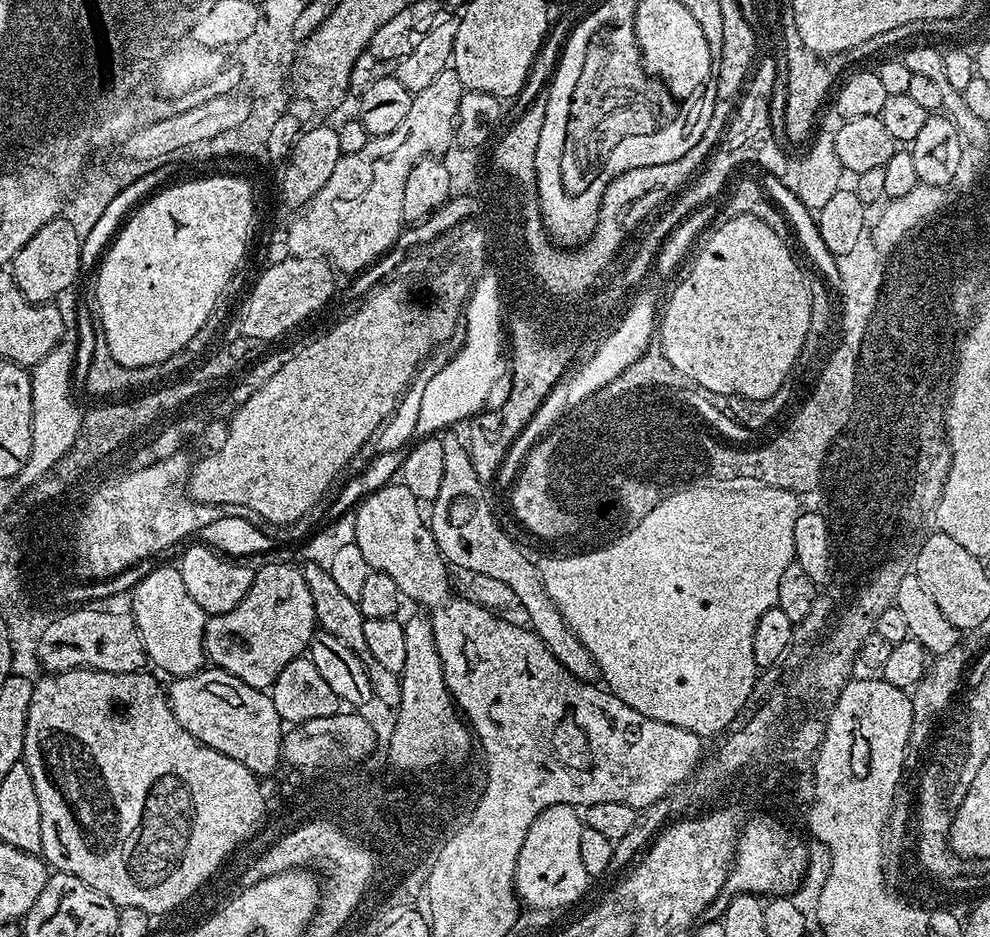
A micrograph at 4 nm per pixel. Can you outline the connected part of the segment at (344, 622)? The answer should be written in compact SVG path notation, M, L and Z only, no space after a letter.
M305 563L302 571L306 580L306 586L310 588L310 594L314 598L314 614L316 615L319 631L326 634L334 634L334 638L346 642L346 646L350 646L350 650L354 650L354 654L360 657L364 664L364 671L368 673L370 678L373 697L377 701L380 699L384 704L392 704L391 706L399 705L399 675L386 670L386 666L381 666L378 662L374 662L374 654L370 654L370 650L366 650L366 638L362 638L362 626L365 619L363 614L360 613L359 603L342 594L341 589L334 582L334 578L331 577L329 569L325 565Z

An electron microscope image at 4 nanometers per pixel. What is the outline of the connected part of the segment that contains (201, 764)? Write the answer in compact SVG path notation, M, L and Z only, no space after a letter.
M71 668L65 672L41 675L41 680L37 679L32 686L22 757L22 763L30 770L30 778L34 778L38 810L42 810L40 852L47 867L74 874L74 878L82 878L86 886L98 890L98 894L106 894L106 898L110 898L110 902L114 902L119 909L137 908L149 915L160 909L171 908L181 897L188 896L193 888L203 889L207 880L219 870L220 863L259 826L264 816L264 792L260 789L261 781L256 773L242 766L242 762L226 758L226 754L198 742L198 738L190 735L174 718L165 689L162 684L160 688L159 682L151 674L148 670L114 674L93 668Z

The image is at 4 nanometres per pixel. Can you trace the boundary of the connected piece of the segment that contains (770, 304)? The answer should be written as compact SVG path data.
M739 216L733 220L723 221L721 228L704 244L704 249L696 256L688 277L672 292L672 297L662 308L662 315L658 320L658 329L664 334L664 344L667 344L668 354L676 365L680 365L681 374L687 379L689 376L696 377L699 385L706 391L712 391L717 397L727 398L730 395L745 396L750 399L764 399L778 391L777 384L783 379L784 372L788 370L792 357L800 348L803 340L804 329L808 320L808 300L805 297L804 287L801 285L800 276L796 272L797 257L792 257L792 252L780 241L780 236L775 232L771 223L756 220L753 216Z

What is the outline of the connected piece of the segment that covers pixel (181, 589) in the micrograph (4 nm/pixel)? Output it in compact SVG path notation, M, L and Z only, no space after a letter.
M156 566L150 574L138 581L130 592L130 598L130 615L138 626L142 646L153 669L161 668L168 678L175 678L193 676L205 667L204 627L209 615L202 610L202 606L198 606L198 602L194 602L194 598L190 598L179 567Z

